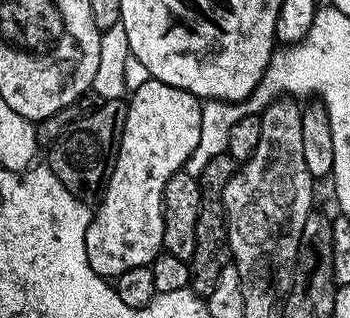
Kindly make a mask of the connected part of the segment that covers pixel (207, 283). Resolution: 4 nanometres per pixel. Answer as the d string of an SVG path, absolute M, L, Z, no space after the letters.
M226 152L214 156L206 168L198 175L200 184L200 211L198 212L198 226L194 228L196 243L192 257L190 289L195 294L207 296L214 292L218 284L218 272L229 265L232 249L228 243L228 220L224 217L224 189L226 184L236 175L238 164Z

